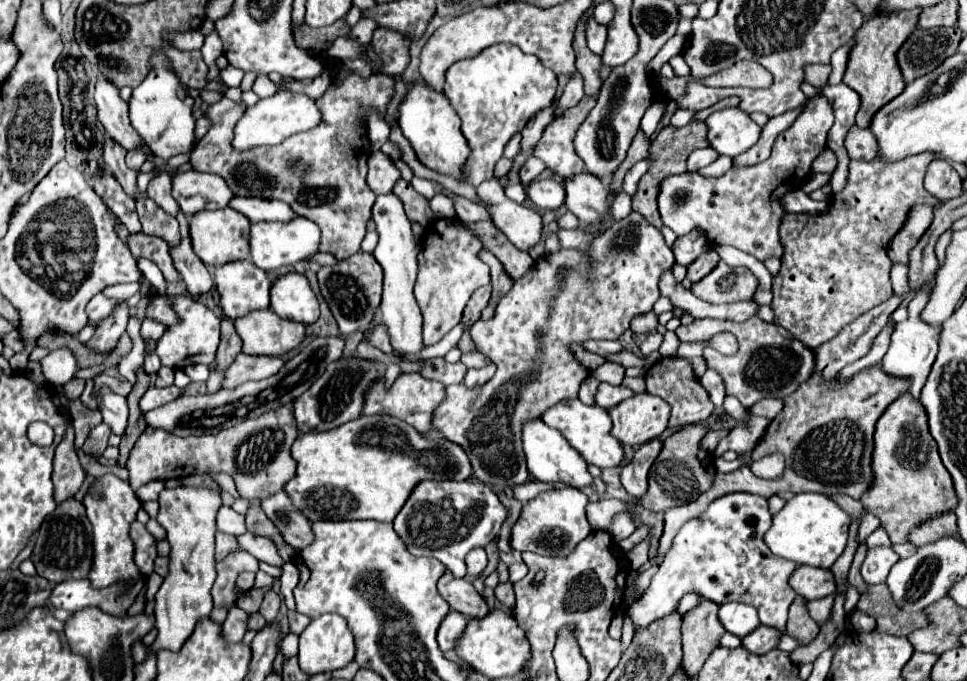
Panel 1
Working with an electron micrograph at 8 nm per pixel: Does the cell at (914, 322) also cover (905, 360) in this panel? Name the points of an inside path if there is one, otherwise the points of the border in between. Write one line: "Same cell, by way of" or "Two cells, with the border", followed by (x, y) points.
Same cell, by way of (908, 341)

